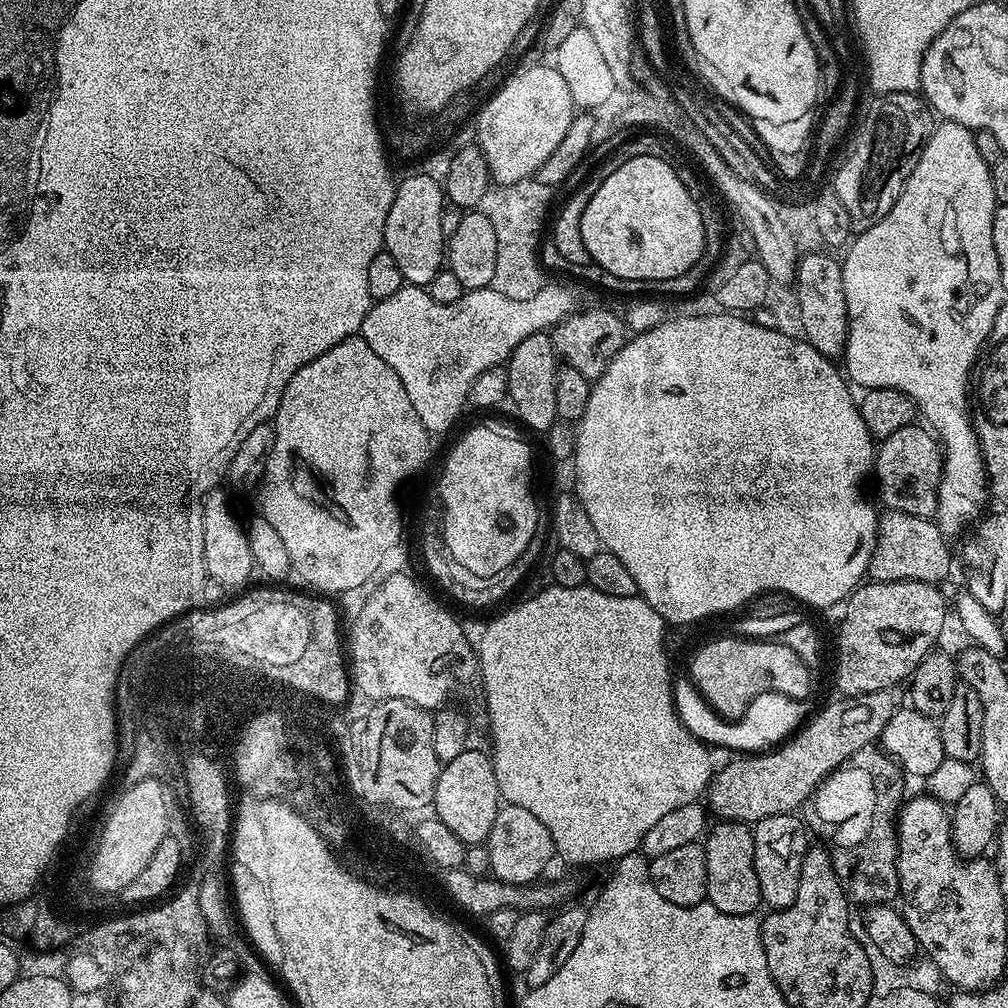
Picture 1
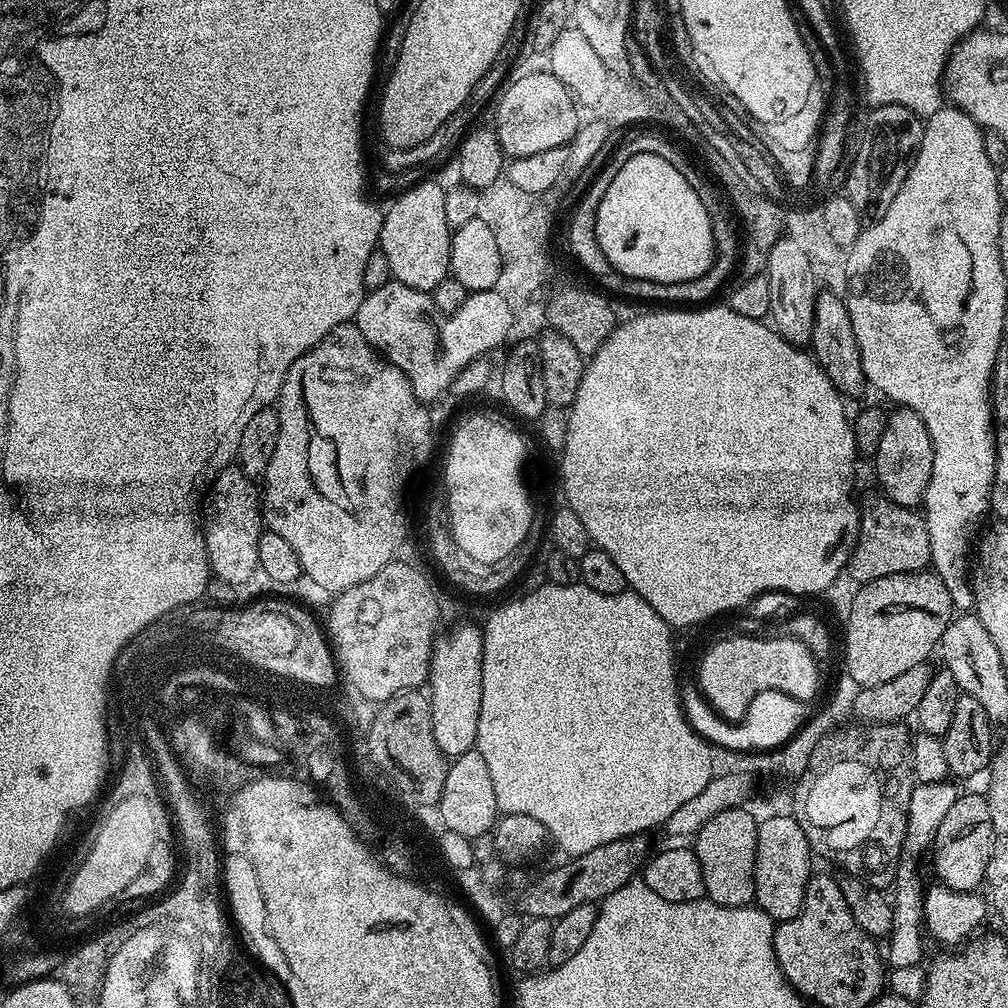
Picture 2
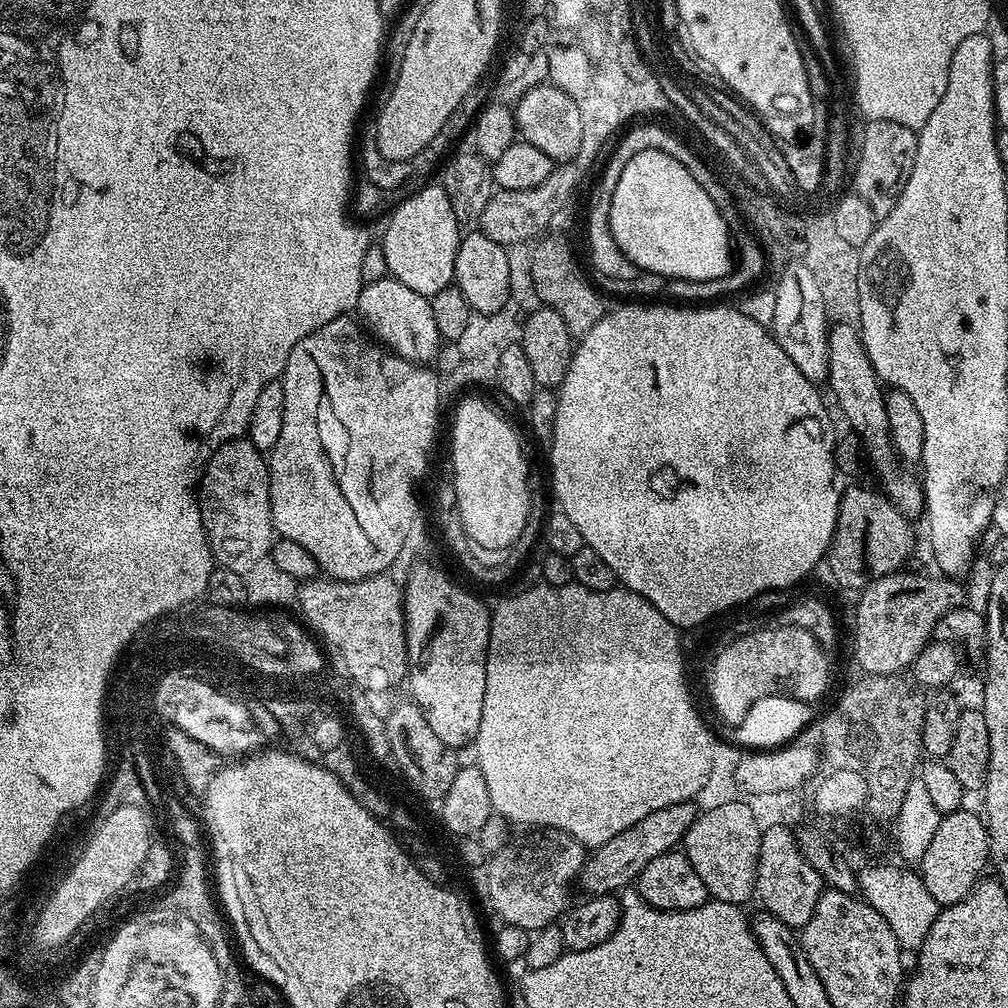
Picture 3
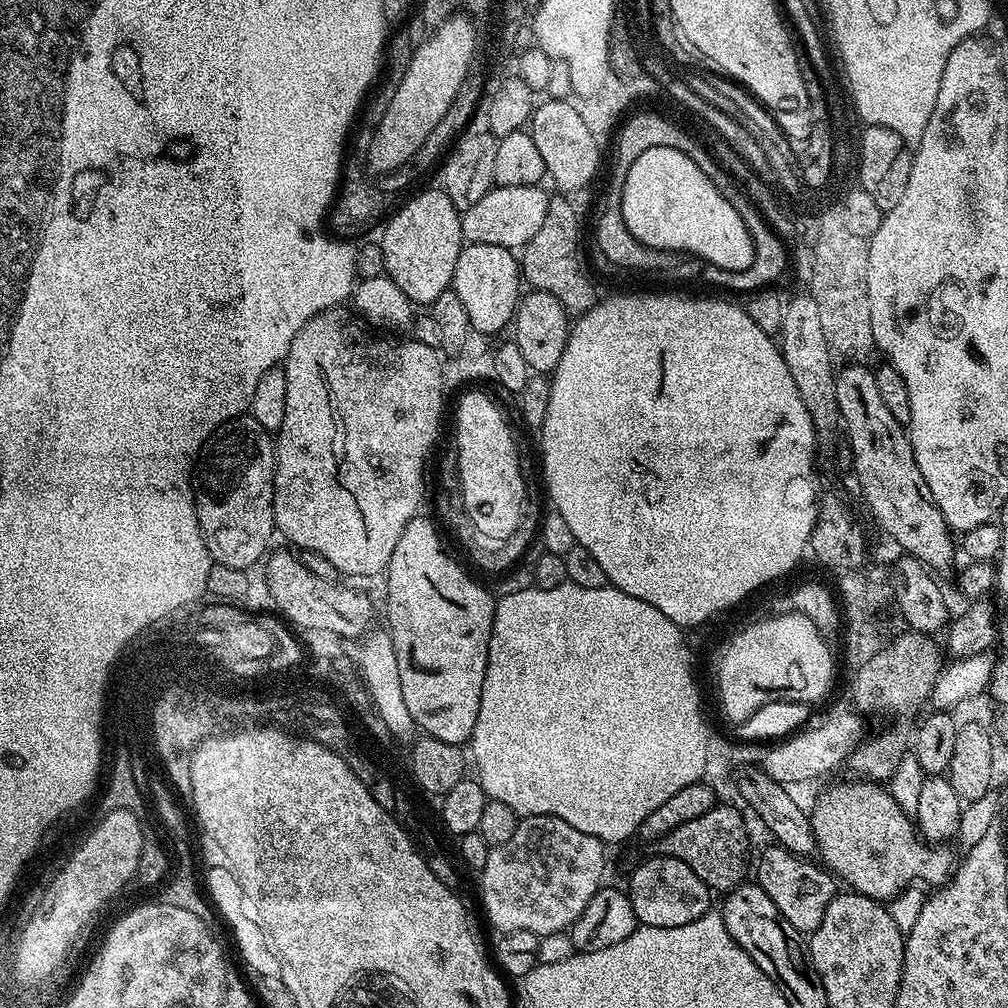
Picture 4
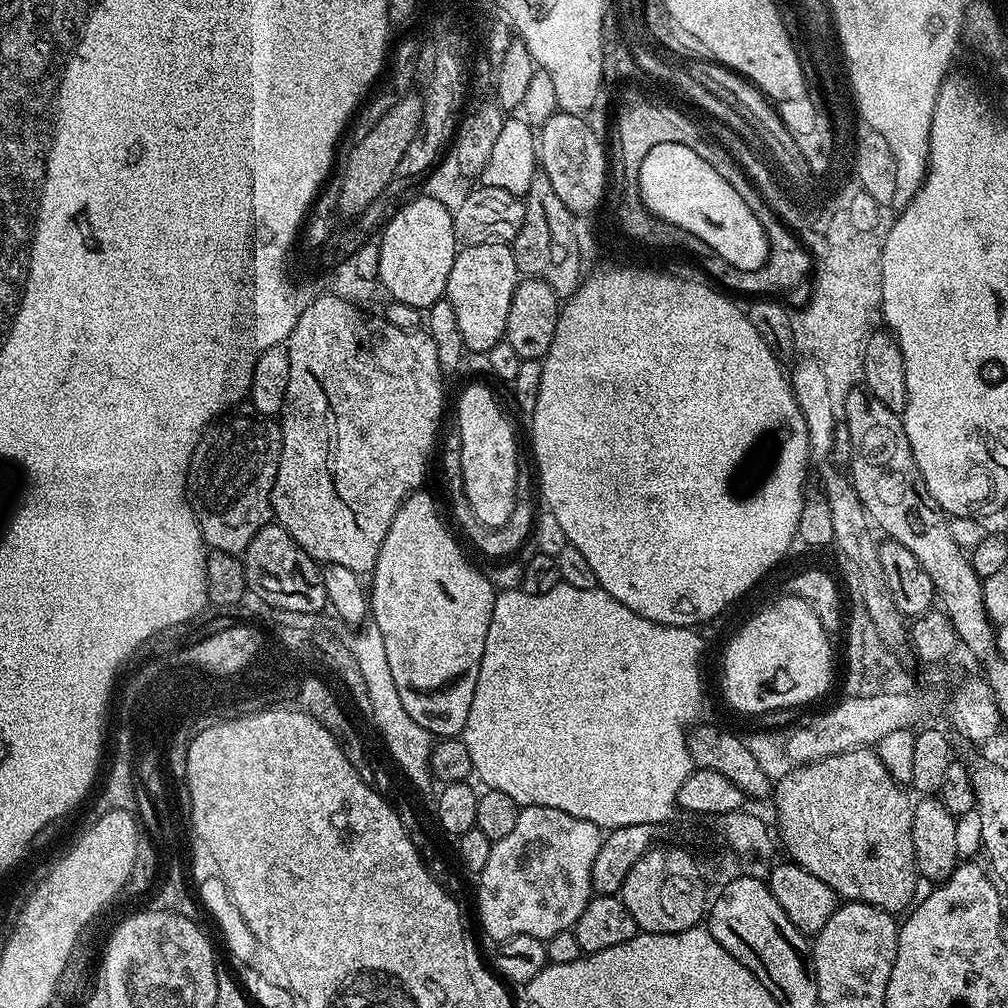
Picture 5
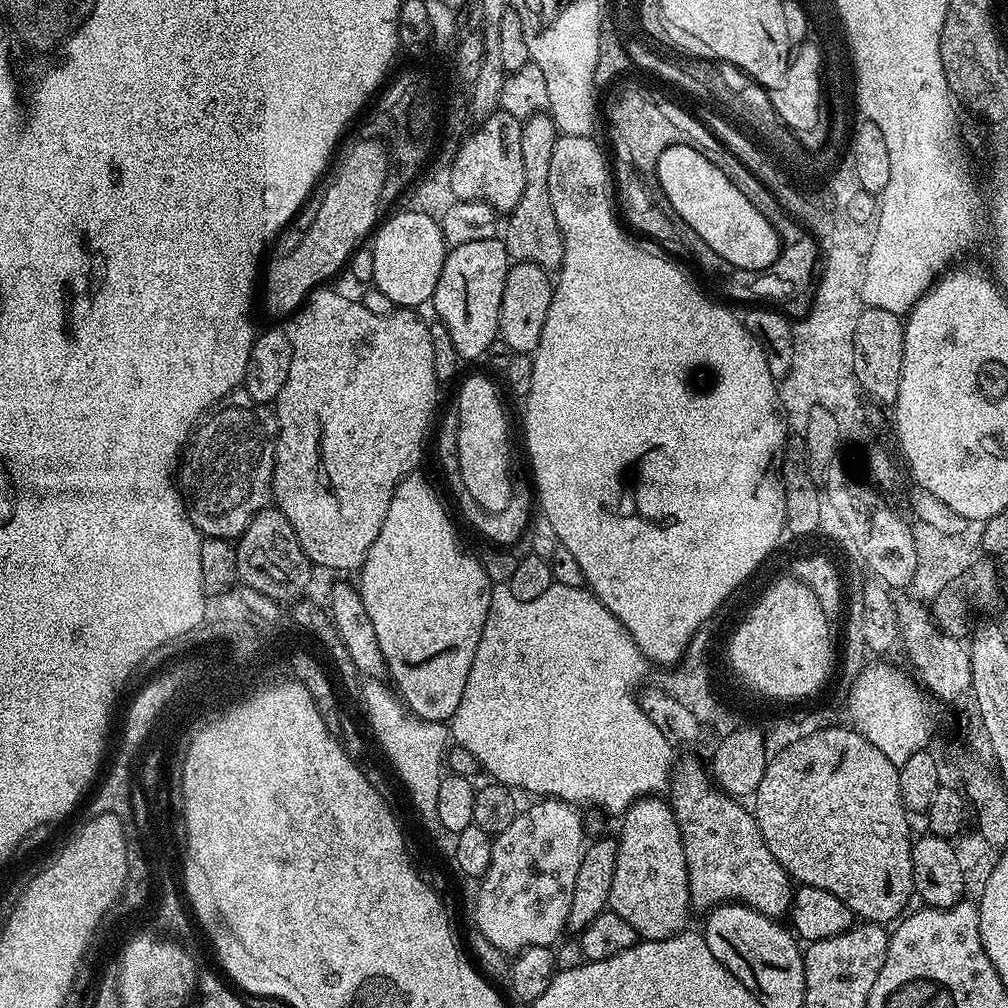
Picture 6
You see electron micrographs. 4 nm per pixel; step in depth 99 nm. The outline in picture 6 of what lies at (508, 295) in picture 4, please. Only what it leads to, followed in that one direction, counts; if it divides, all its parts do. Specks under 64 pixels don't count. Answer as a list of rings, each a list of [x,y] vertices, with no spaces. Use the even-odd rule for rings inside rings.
[[[503,239],[468,242],[458,245],[444,257],[442,274],[438,274],[438,286],[430,301],[435,319],[441,320],[450,330],[450,338],[454,341],[454,350],[458,350],[461,361],[476,360],[485,355],[492,342],[500,335],[500,311],[502,310],[502,290],[506,290],[506,274],[510,267],[510,257]]]

